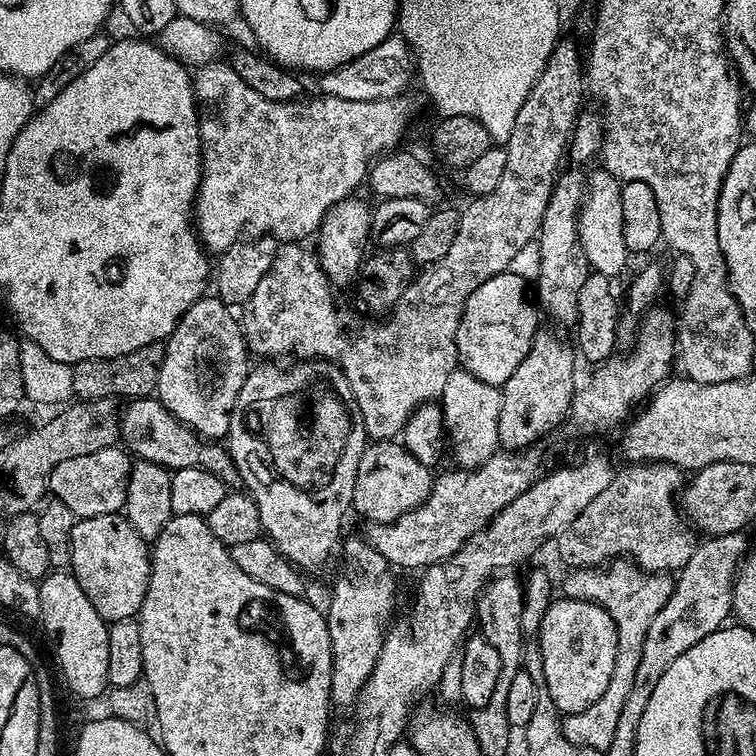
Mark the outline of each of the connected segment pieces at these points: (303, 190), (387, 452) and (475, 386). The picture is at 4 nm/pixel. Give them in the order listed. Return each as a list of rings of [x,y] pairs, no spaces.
[[[217,62],[215,64],[201,64],[195,69],[192,78],[192,89],[196,92],[196,107],[200,117],[200,188],[196,192],[194,205],[194,231],[201,244],[209,253],[219,254],[234,246],[239,240],[250,240],[258,236],[274,236],[280,242],[304,242],[307,236],[317,231],[324,221],[324,215],[338,202],[357,191],[359,184],[365,183],[368,169],[377,158],[385,155],[389,150],[401,147],[400,139],[416,112],[416,104],[401,94],[394,100],[375,100],[374,102],[350,102],[346,98],[320,96],[309,104],[301,99],[290,102],[270,102],[270,98],[262,98],[258,90],[250,90],[242,78],[234,71],[231,63]]]
[[[379,440],[369,443],[359,460],[358,478],[355,482],[351,509],[365,516],[372,524],[389,524],[410,509],[423,503],[432,489],[433,473],[429,465],[420,463],[394,440]]]
[[[457,370],[446,378],[438,407],[444,413],[446,444],[461,469],[475,469],[498,452],[498,414],[500,413],[500,388]]]

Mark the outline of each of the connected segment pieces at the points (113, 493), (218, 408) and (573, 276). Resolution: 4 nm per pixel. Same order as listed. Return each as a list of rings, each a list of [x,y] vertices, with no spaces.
[[[120,446],[103,448],[94,454],[82,454],[82,458],[70,458],[66,462],[58,462],[58,466],[54,466],[48,479],[48,492],[55,499],[66,502],[66,506],[70,506],[70,510],[78,518],[98,514],[117,514],[123,509],[126,502],[126,486],[132,466],[133,461],[130,459],[129,453]]]
[[[205,294],[182,314],[178,326],[168,336],[164,344],[164,361],[158,374],[158,386],[155,395],[166,406],[174,418],[178,418],[186,426],[190,426],[209,442],[219,441],[227,437],[230,426],[230,414],[234,410],[234,402],[242,390],[250,371],[250,353],[244,342],[244,332],[240,328],[237,313],[215,294]]]
[[[566,172],[553,186],[552,197],[542,218],[538,237],[540,269],[534,282],[534,296],[538,301],[539,311],[543,315],[545,312],[557,324],[555,325],[557,329],[572,330],[575,329],[578,318],[578,294],[582,290],[582,282],[586,282],[590,269],[578,234],[579,214],[586,195],[586,184],[583,179],[580,181],[578,173]]]

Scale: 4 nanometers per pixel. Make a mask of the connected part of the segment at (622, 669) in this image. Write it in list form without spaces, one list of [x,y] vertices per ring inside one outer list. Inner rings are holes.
[[[612,562],[604,567],[573,568],[564,580],[565,597],[574,600],[593,600],[600,604],[614,618],[614,626],[618,634],[618,654],[614,658],[614,674],[610,674],[610,686],[606,686],[606,694],[594,702],[594,706],[586,706],[573,716],[564,716],[560,722],[562,734],[574,746],[586,746],[590,750],[604,753],[614,739],[618,718],[622,715],[622,704],[634,687],[634,674],[638,674],[638,664],[642,662],[642,642],[646,642],[646,630],[650,630],[650,622],[666,606],[672,594],[674,580],[668,574],[648,574],[637,569],[631,562]],[[644,596],[644,608],[636,608],[636,600]]]

